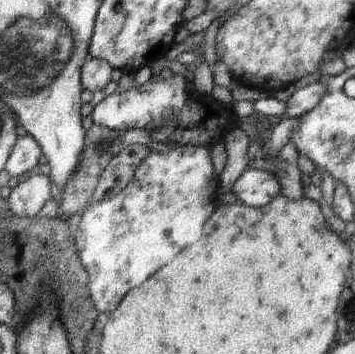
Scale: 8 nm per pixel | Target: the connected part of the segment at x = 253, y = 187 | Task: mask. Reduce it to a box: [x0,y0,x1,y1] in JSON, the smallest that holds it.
[231,168,281,208]

